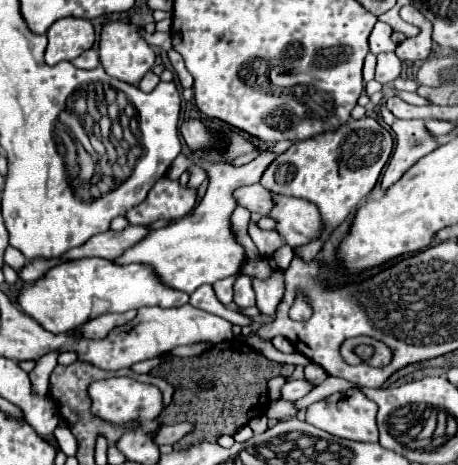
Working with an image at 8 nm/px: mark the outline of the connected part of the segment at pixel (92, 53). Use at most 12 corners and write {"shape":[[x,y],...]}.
{"shape":[[89,49],[71,63],[79,69],[99,67],[99,55]]}

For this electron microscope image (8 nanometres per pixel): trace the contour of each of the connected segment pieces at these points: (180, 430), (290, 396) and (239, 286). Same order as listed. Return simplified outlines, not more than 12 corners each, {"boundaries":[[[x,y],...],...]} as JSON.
{"boundaries":[[[189,423],[161,425],[153,435],[157,445],[173,445],[191,431]],[[305,379],[287,381],[281,399],[297,401],[313,387]],[[239,275],[233,291],[241,309],[255,305],[251,279]]]}

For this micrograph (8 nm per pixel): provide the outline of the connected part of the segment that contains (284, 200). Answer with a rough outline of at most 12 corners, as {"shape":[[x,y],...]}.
{"shape":[[271,193],[275,229],[297,247],[319,235],[313,203]]}

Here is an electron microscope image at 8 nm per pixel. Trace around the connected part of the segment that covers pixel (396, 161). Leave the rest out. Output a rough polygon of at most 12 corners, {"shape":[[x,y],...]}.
{"shape":[[421,119],[397,121],[381,179],[393,185],[437,147]]}

